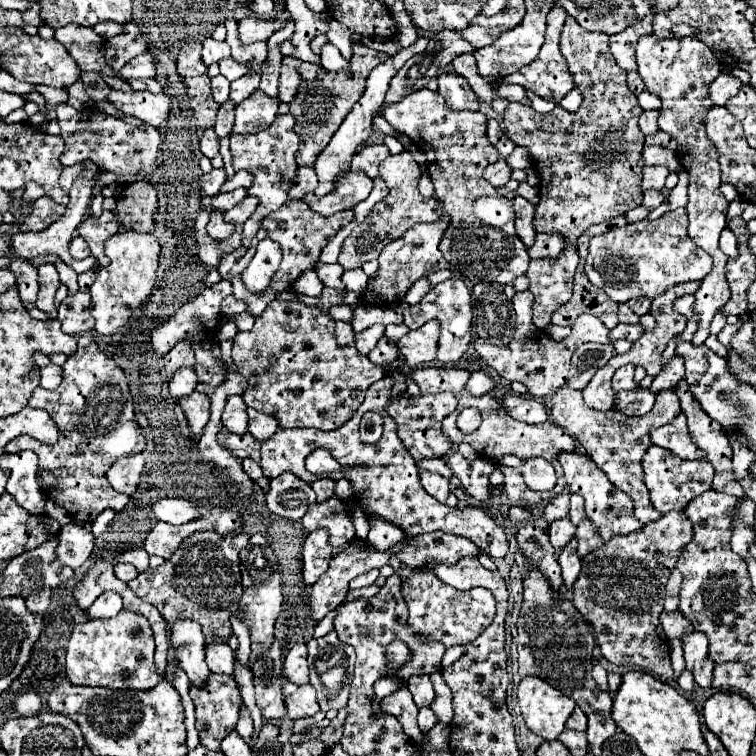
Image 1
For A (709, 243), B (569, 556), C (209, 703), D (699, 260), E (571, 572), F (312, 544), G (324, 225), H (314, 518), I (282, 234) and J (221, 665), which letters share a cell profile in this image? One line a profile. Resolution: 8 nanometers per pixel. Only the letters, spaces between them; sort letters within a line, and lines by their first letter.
A
B E
C
D
F
G I
H
J

